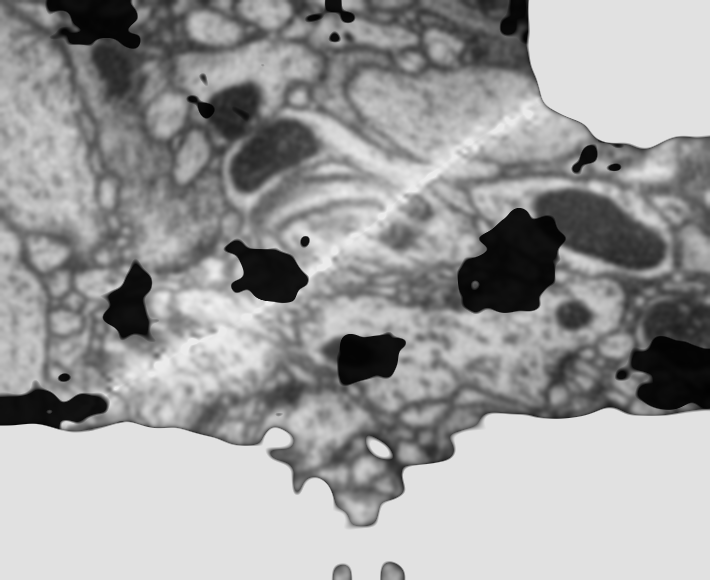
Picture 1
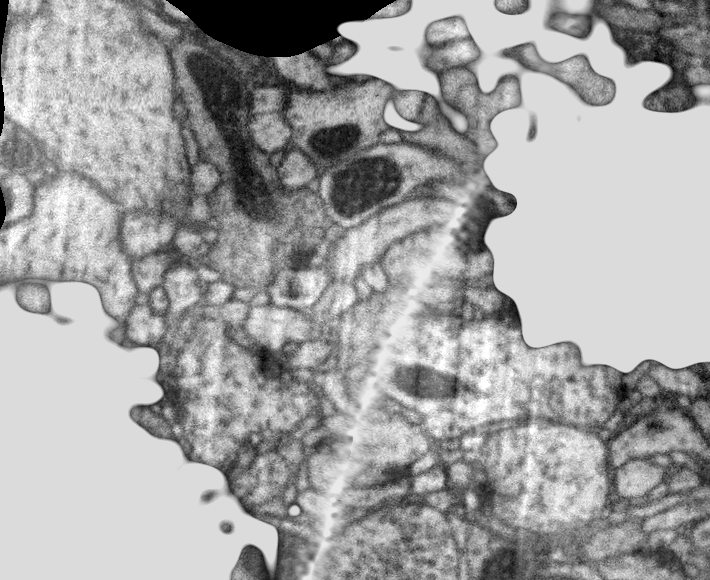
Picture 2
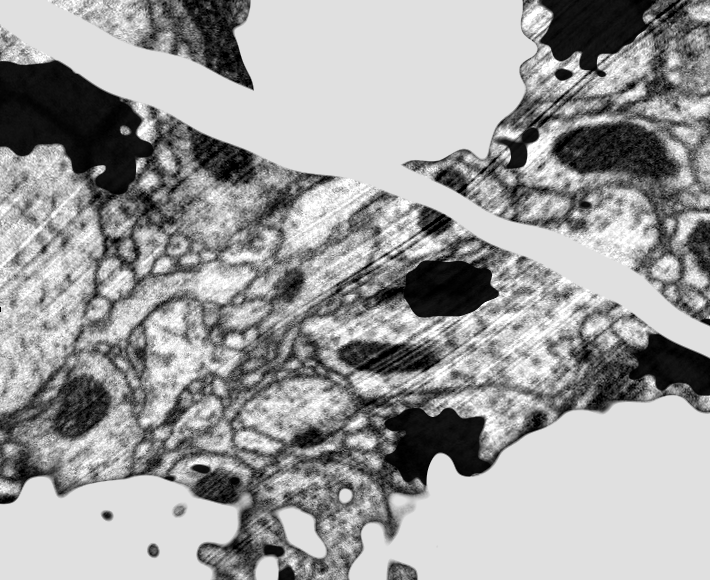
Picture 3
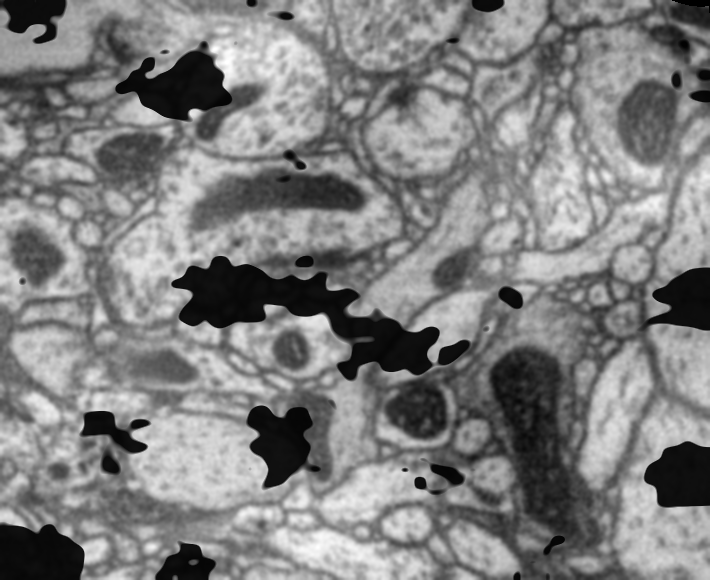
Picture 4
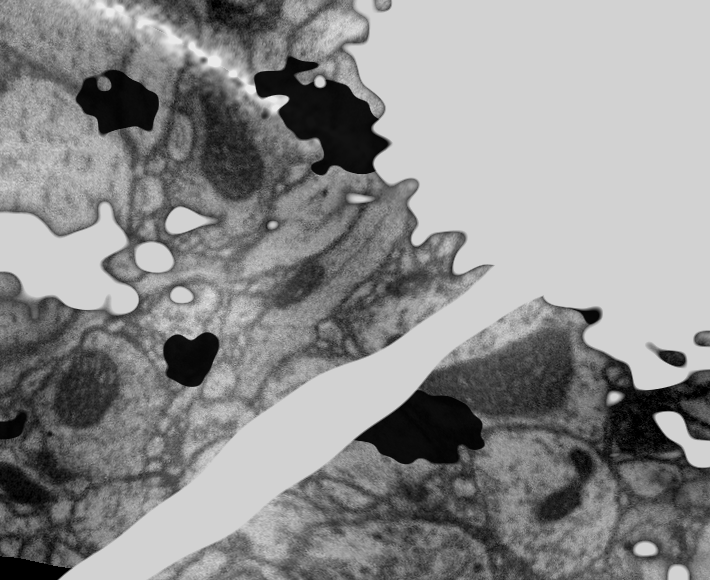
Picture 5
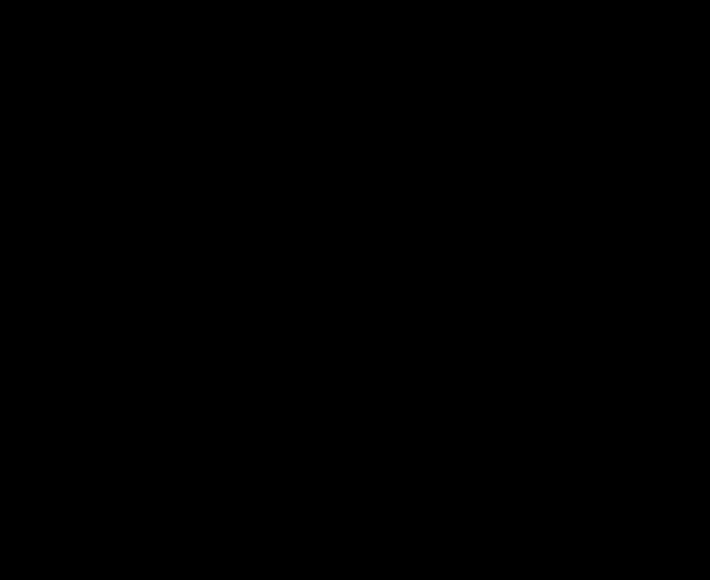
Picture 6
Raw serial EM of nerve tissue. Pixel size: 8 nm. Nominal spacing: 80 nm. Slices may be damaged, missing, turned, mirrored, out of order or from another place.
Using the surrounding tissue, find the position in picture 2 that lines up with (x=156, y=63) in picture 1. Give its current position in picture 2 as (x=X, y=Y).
(x=250, y=89)

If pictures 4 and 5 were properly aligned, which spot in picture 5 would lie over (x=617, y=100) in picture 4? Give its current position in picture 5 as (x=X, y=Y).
(x=119, y=404)

